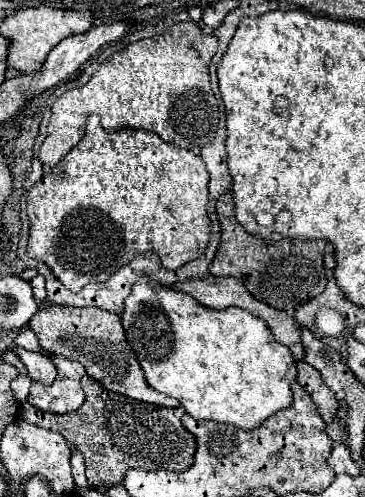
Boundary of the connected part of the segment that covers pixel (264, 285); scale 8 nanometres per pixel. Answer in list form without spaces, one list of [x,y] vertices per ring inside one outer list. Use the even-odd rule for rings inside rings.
[[[227,191],[217,199],[217,213],[221,219],[221,247],[211,263],[211,275],[215,277],[237,277],[243,281],[247,291],[261,303],[293,315],[297,307],[323,293],[327,285],[323,269],[323,253],[327,239],[303,241],[303,239],[271,239],[265,241],[243,229],[235,219],[233,195]]]

